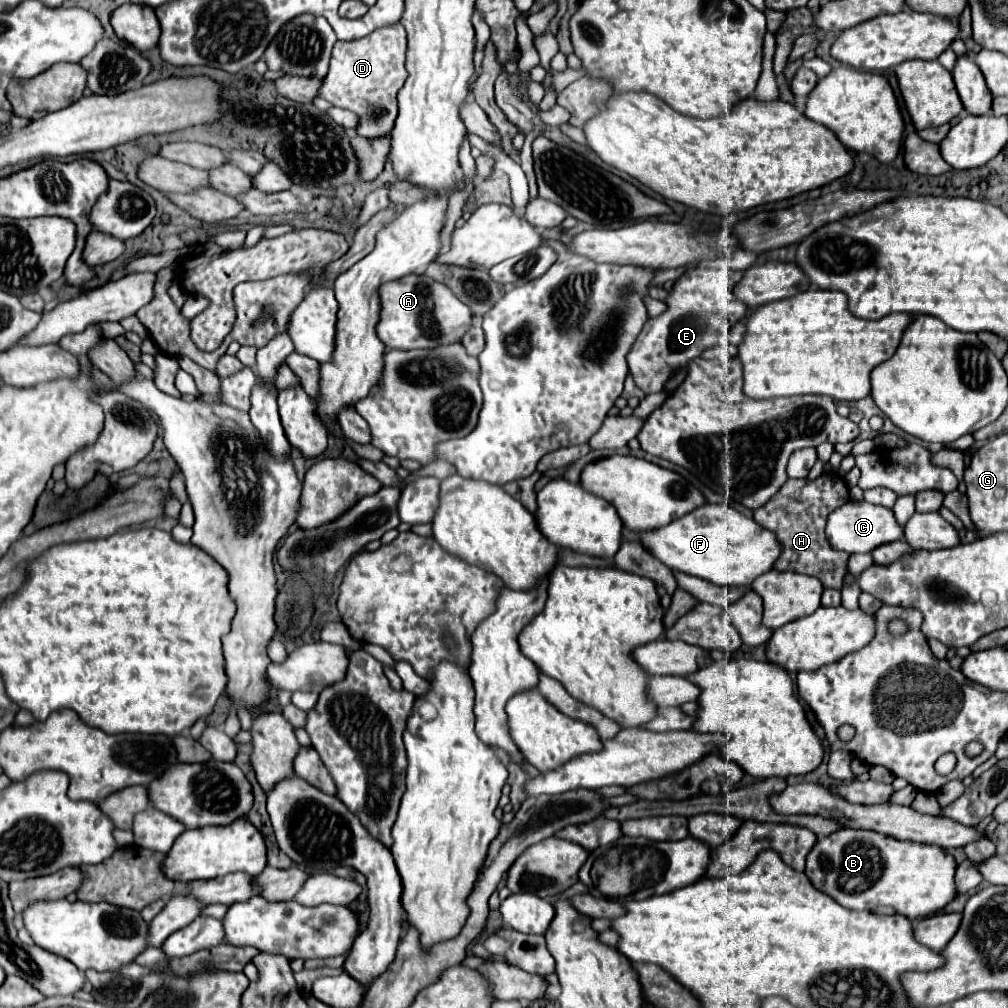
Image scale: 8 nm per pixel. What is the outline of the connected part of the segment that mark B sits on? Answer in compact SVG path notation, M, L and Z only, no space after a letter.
M837 829L815 843L805 873L817 889L847 909L873 911L875 907L887 905L909 919L925 917L915 925L915 937L929 949L943 951L961 925L961 913L933 913L955 899L955 869L957 863L953 855L937 845L899 841L863 829Z

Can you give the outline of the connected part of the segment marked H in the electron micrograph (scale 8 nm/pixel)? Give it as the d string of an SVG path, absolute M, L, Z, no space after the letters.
M823 473L815 481L807 483L805 479L787 479L787 483L781 487L781 491L769 499L769 503L755 511L755 521L775 533L781 545L781 555L775 561L777 571L795 571L805 573L821 579L825 587L841 589L843 577L845 577L845 563L847 553L833 551L825 539L825 523L831 511L835 507L841 507L849 501L849 489L841 475L837 473Z

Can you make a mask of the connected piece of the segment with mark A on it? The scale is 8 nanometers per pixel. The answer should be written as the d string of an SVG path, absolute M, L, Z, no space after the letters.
M407 275L395 281L383 283L379 287L379 303L381 303L381 313L377 323L377 335L389 349L433 349L439 345L457 343L471 327L469 307L465 307L465 303L461 303L449 291L449 287L445 287L443 283L431 281L431 277L427 275Z

